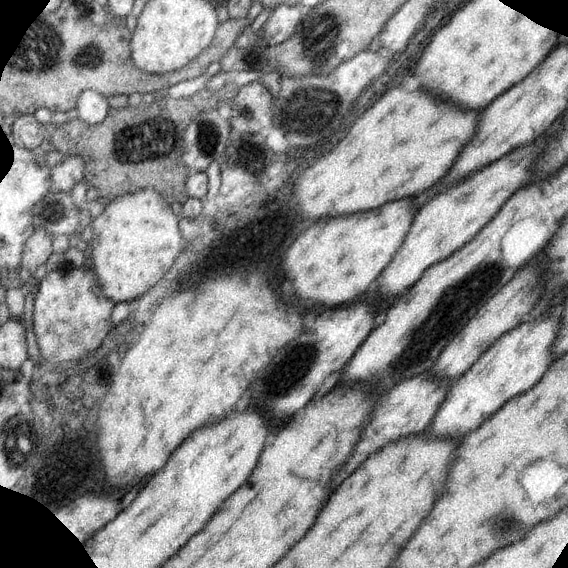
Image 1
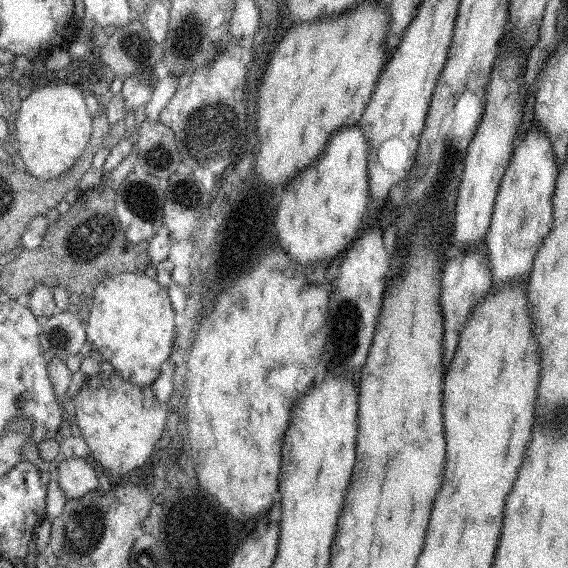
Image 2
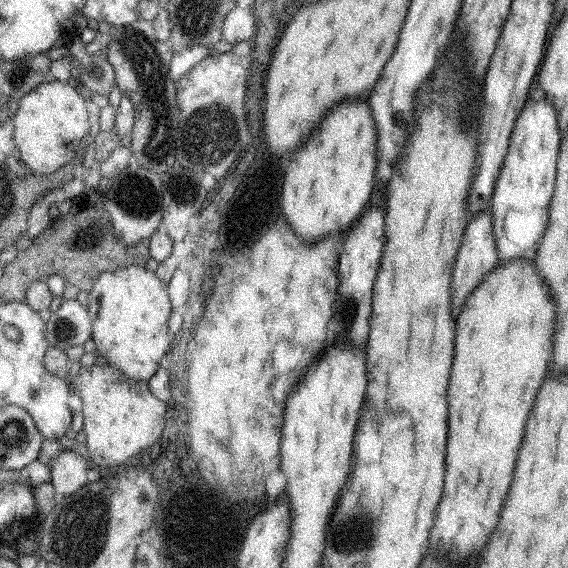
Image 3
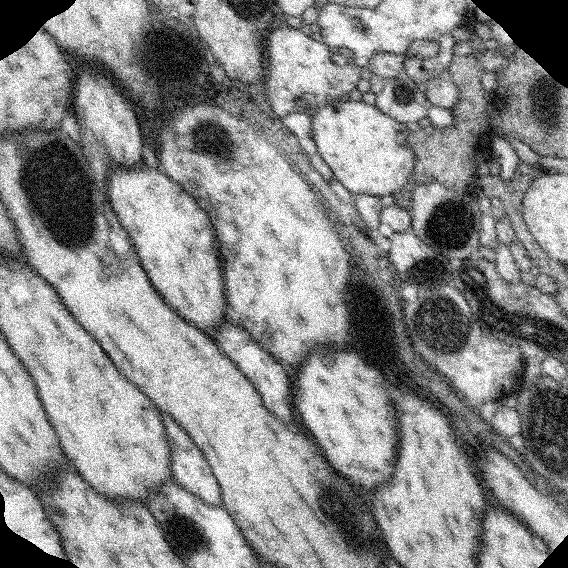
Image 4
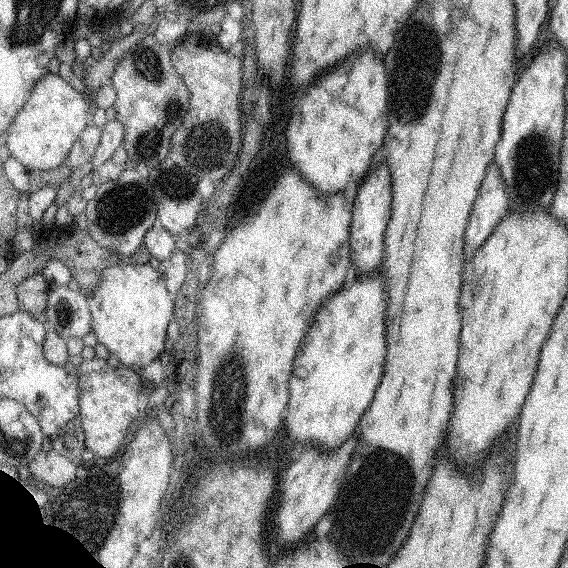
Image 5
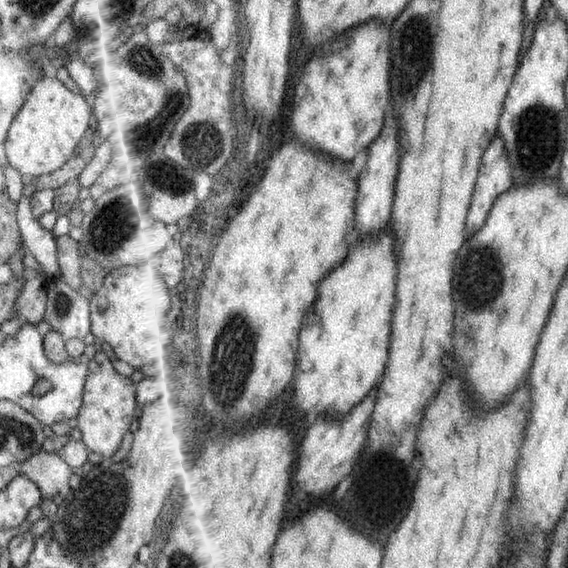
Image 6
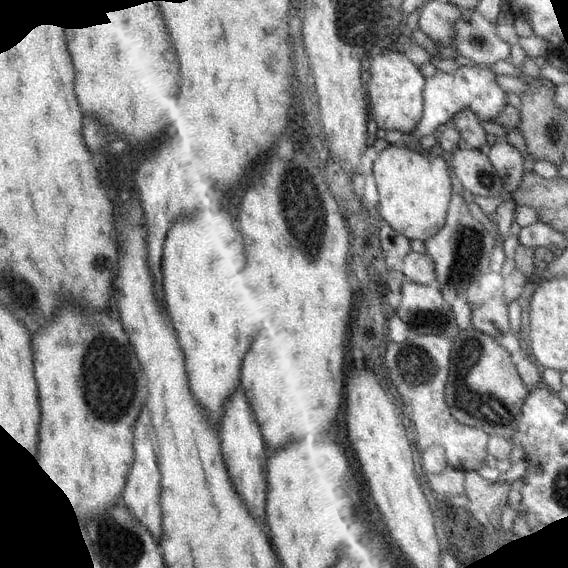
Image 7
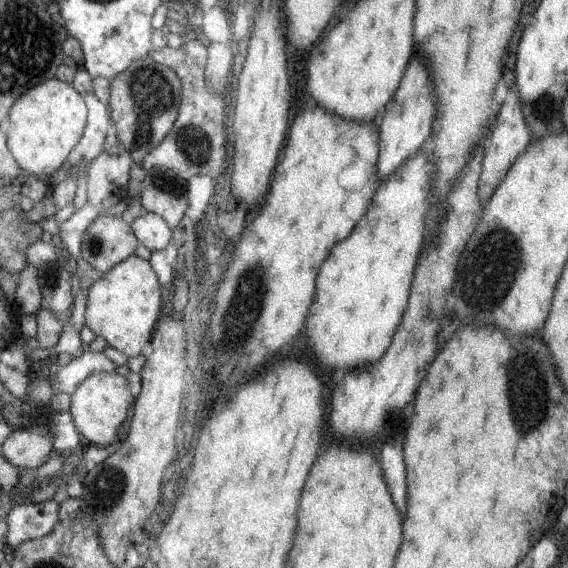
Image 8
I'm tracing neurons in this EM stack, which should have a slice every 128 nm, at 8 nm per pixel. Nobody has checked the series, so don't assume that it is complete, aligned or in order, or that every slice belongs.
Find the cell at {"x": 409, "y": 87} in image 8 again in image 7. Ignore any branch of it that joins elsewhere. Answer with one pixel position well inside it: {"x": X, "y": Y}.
{"x": 245, "y": 458}

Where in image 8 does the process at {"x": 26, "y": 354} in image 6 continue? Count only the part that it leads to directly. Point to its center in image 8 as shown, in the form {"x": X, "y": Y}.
{"x": 68, "y": 378}

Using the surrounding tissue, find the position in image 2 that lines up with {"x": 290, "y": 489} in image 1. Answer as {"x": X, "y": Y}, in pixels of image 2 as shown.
{"x": 398, "y": 454}

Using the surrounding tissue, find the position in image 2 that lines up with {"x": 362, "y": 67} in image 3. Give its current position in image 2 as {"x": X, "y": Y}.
{"x": 362, "y": 67}

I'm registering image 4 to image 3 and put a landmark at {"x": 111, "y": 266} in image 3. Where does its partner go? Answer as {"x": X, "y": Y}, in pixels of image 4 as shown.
{"x": 414, "y": 168}

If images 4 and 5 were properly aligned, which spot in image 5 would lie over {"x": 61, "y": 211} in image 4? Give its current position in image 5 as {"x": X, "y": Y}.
{"x": 380, "y": 498}

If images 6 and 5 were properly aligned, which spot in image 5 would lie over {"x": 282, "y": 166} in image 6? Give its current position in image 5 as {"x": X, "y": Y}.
{"x": 283, "y": 171}

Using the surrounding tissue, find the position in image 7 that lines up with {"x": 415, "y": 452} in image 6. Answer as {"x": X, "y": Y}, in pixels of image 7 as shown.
{"x": 94, "y": 188}

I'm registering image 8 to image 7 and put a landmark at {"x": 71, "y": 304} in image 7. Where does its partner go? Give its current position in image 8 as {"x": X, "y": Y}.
{"x": 486, "y": 361}

